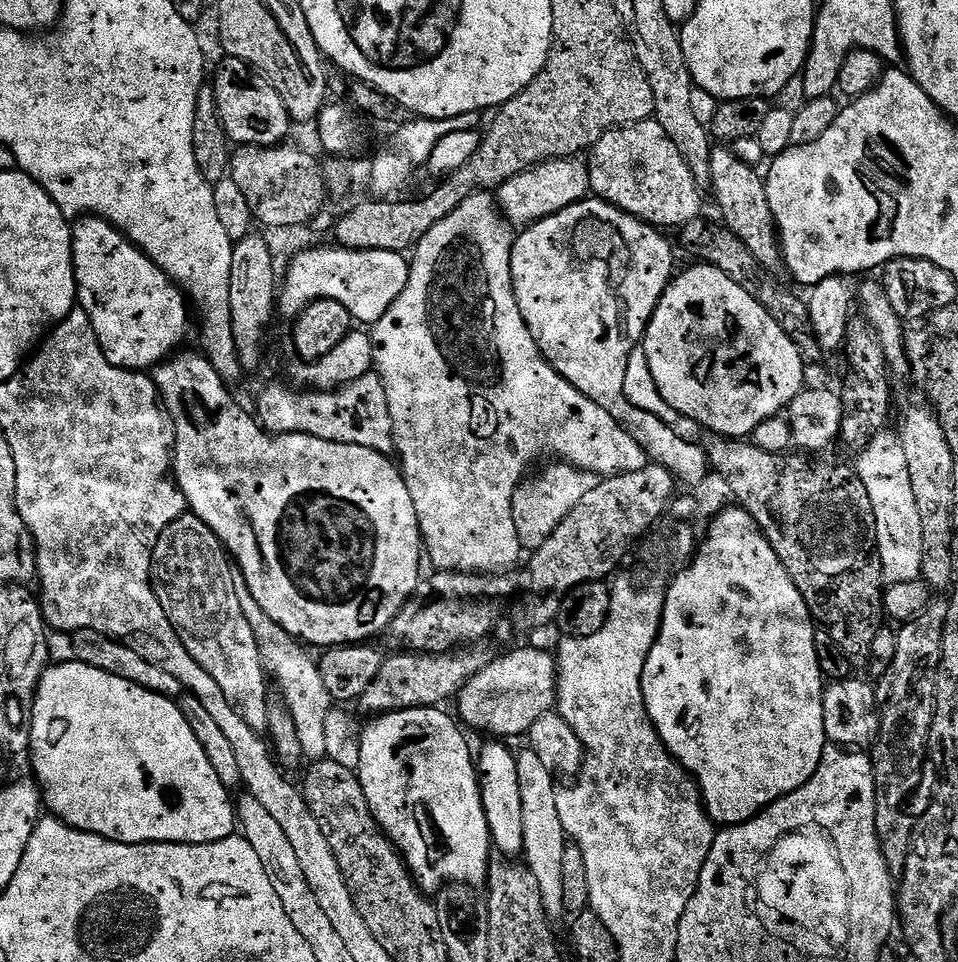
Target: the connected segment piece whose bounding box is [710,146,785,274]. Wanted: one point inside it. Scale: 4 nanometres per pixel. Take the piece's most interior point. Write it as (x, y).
(740, 192)

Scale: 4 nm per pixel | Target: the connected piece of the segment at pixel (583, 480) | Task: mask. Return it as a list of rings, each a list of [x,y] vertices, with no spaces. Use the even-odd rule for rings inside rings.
[[[552,462],[549,468],[544,468],[540,473],[529,475],[521,480],[512,503],[512,513],[514,514],[514,530],[518,530],[518,542],[521,549],[535,550],[562,526],[562,518],[582,502],[590,490],[598,483],[598,477],[594,472],[583,472],[580,468],[575,468],[572,464],[563,462]]]

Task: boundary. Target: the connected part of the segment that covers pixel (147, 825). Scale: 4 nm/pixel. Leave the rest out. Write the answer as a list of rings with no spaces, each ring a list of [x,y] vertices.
[[[80,659],[65,664],[53,663],[42,674],[32,715],[31,756],[32,768],[36,771],[34,779],[40,785],[43,807],[75,831],[89,832],[123,844],[209,844],[225,840],[237,831],[236,806],[233,797],[228,797],[231,796],[230,789],[222,782],[222,778],[218,778],[214,766],[210,766],[210,758],[206,758],[202,742],[198,742],[194,730],[190,730],[190,722],[186,722],[186,714],[182,714],[179,703],[173,697],[151,692],[134,682],[126,682],[126,678],[111,676],[106,674],[106,670],[83,664]]]

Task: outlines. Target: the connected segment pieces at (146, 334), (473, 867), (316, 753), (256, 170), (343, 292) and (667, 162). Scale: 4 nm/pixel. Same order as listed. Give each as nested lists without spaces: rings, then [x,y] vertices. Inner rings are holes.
[[[81,216],[71,225],[71,230],[78,304],[86,310],[94,326],[104,357],[114,366],[133,370],[152,370],[163,364],[188,336],[190,304],[180,287],[146,253],[135,248],[119,228],[99,216]]]
[[[437,706],[386,712],[377,715],[373,719],[376,721],[365,732],[359,733],[361,764],[358,775],[366,802],[384,835],[400,851],[404,863],[426,894],[439,893],[447,884],[483,885],[488,879],[491,856],[494,856],[490,826],[482,806],[480,773],[474,759],[474,748],[472,752],[464,737],[465,729],[444,711],[443,707]]]
[[[246,590],[241,591],[242,614],[246,614],[246,622],[250,622],[250,630],[254,630],[254,638],[258,642],[260,657],[264,659],[265,669],[270,673],[271,679],[280,687],[279,695],[284,705],[290,710],[294,724],[298,726],[298,740],[302,742],[304,760],[315,762],[327,757],[326,750],[326,718],[334,707],[330,690],[326,690],[326,682],[320,673],[317,657],[311,656],[309,649],[296,637],[291,636]]]
[[[240,146],[232,153],[230,178],[242,190],[246,202],[250,202],[250,210],[257,221],[260,220],[268,228],[296,228],[299,224],[308,224],[324,208],[324,199],[330,196],[327,180],[324,179],[324,169],[321,161],[316,161],[308,152],[300,148],[284,148],[288,146],[273,146],[270,148],[253,148]]]
[[[339,246],[332,248],[312,248],[309,252],[300,252],[292,260],[288,268],[288,277],[283,277],[282,291],[278,296],[278,312],[282,317],[295,318],[304,311],[308,305],[316,300],[337,300],[342,302],[350,310],[353,318],[360,316],[372,316],[378,318],[394,306],[398,294],[406,290],[408,281],[408,269],[410,260],[403,252],[391,252],[390,250],[350,250]]]
[[[655,118],[613,128],[592,145],[586,163],[590,174],[590,189],[599,199],[637,216],[639,220],[654,228],[679,230],[691,220],[701,219],[703,212],[700,211],[704,208],[705,193],[690,172],[690,166],[686,166],[686,158],[678,154],[678,146],[674,146],[674,142],[666,138],[666,130],[662,130]]]

